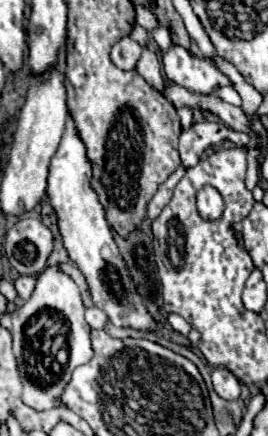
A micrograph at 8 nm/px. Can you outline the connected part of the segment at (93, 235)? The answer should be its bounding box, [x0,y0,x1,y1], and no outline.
[48,116,154,330]

